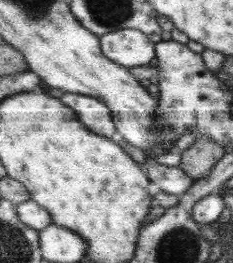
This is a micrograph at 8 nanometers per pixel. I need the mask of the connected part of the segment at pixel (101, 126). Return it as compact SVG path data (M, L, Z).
M64 93L60 100L79 114L79 121L85 127L109 137L116 135L111 112L105 102L80 93Z

